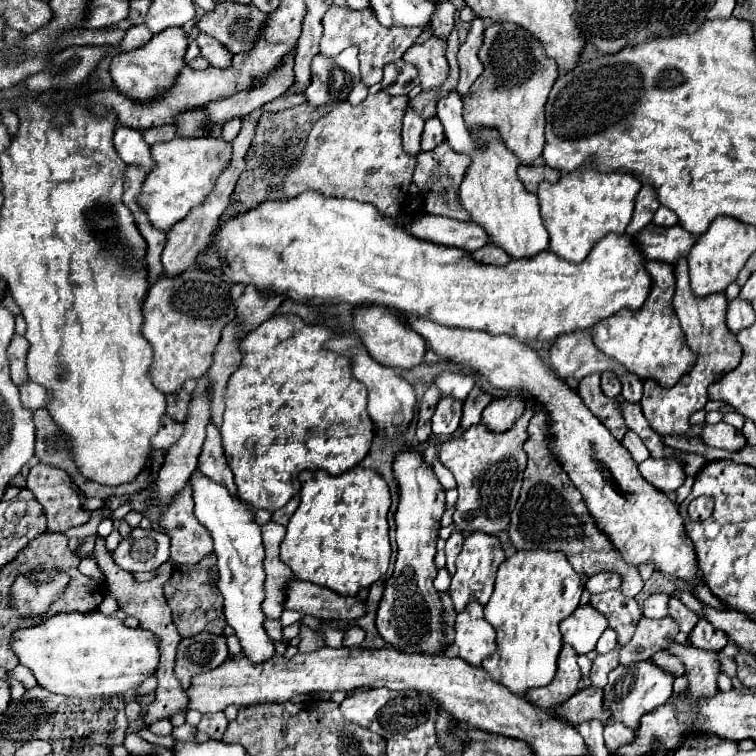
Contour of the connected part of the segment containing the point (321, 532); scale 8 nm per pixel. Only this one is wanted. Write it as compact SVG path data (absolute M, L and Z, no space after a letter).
M354 467L338 477L326 471L302 471L300 505L290 517L286 537L280 543L280 559L302 581L328 587L344 597L358 595L360 589L378 581L390 565L388 509L390 491L386 481L374 471Z

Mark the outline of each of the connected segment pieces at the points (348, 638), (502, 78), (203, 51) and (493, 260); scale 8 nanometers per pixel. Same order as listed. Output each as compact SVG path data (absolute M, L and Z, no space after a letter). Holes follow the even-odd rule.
M354 625L354 627L350 627L350 629L346 629L346 633L344 633L344 647L360 647L360 643L364 641L364 631L358 627L358 625Z
M494 23L484 31L484 43L478 57L484 65L484 73L464 97L466 123L470 127L486 125L500 131L506 147L512 149L522 163L520 181L530 193L536 193L540 181L556 183L560 179L556 169L548 169L548 165L534 165L544 147L544 105L558 77L556 63L544 55L540 41L532 39L530 33L520 31L518 27L504 27L502 23ZM530 87L534 87L534 91Z
M200 33L196 41L200 45L200 55L204 59L208 59L212 67L220 67L220 69L230 67L232 53L228 53L228 49L224 49L224 45L220 45L220 41L216 41L214 37L208 37L206 33Z
M484 245L480 249L476 249L476 253L472 253L472 257L480 263L488 263L488 265L506 265L510 261L508 253L504 249L500 249L498 245Z

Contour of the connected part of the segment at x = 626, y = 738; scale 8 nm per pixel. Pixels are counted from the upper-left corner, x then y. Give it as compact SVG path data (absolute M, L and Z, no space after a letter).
M608 721L604 725L604 741L610 751L616 751L618 747L632 743L632 739L634 739L634 731L628 729L626 725L620 725L618 721Z

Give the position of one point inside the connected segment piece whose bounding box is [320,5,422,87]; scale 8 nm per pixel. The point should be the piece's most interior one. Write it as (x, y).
(378, 45)

